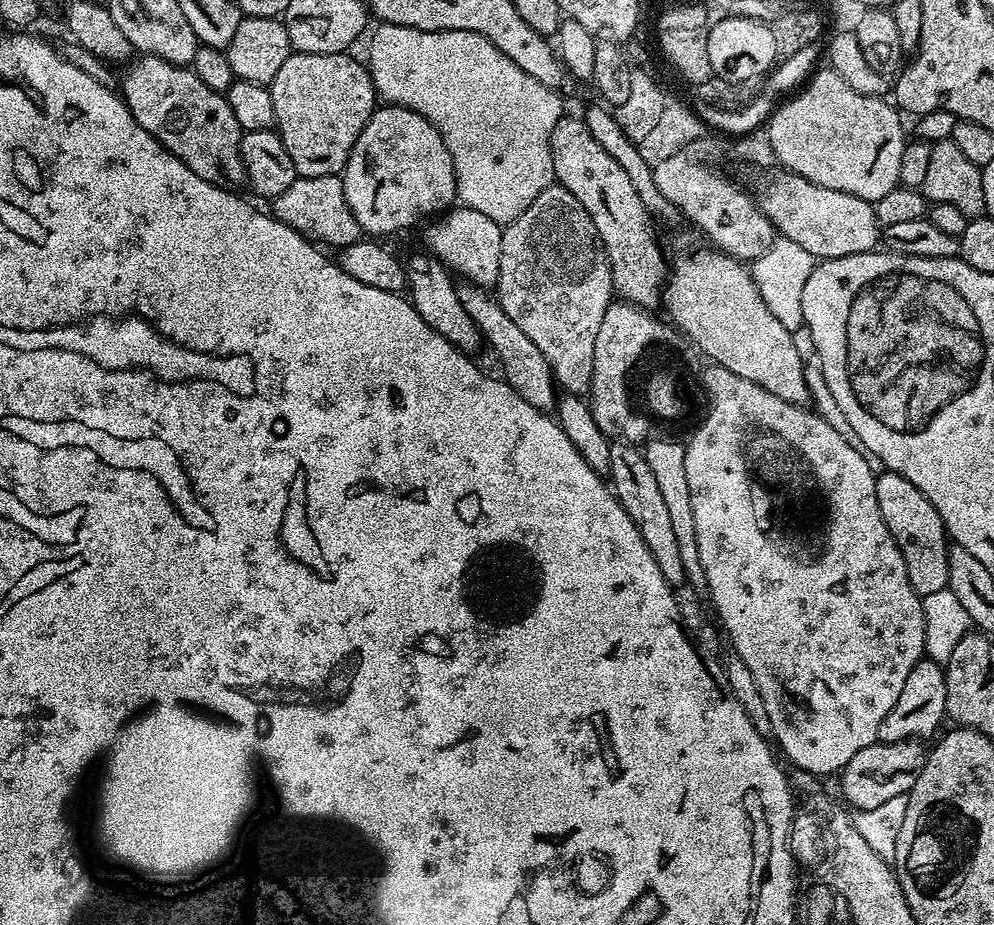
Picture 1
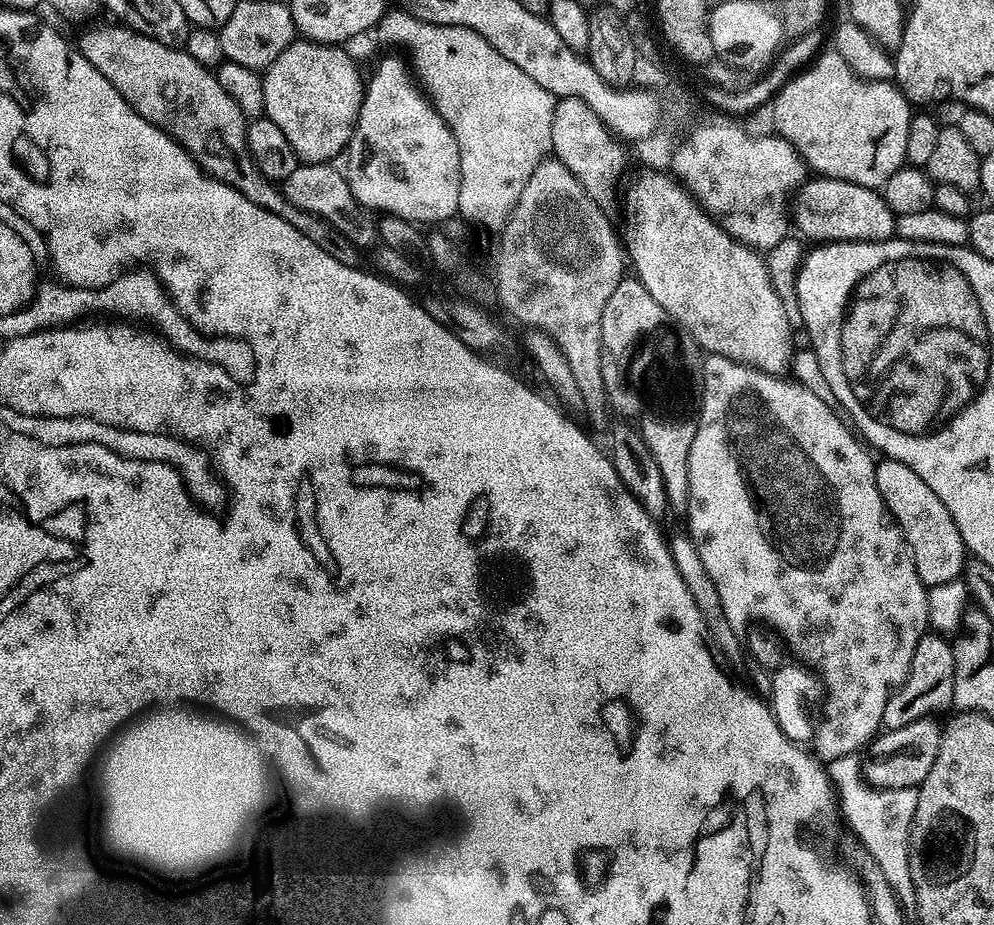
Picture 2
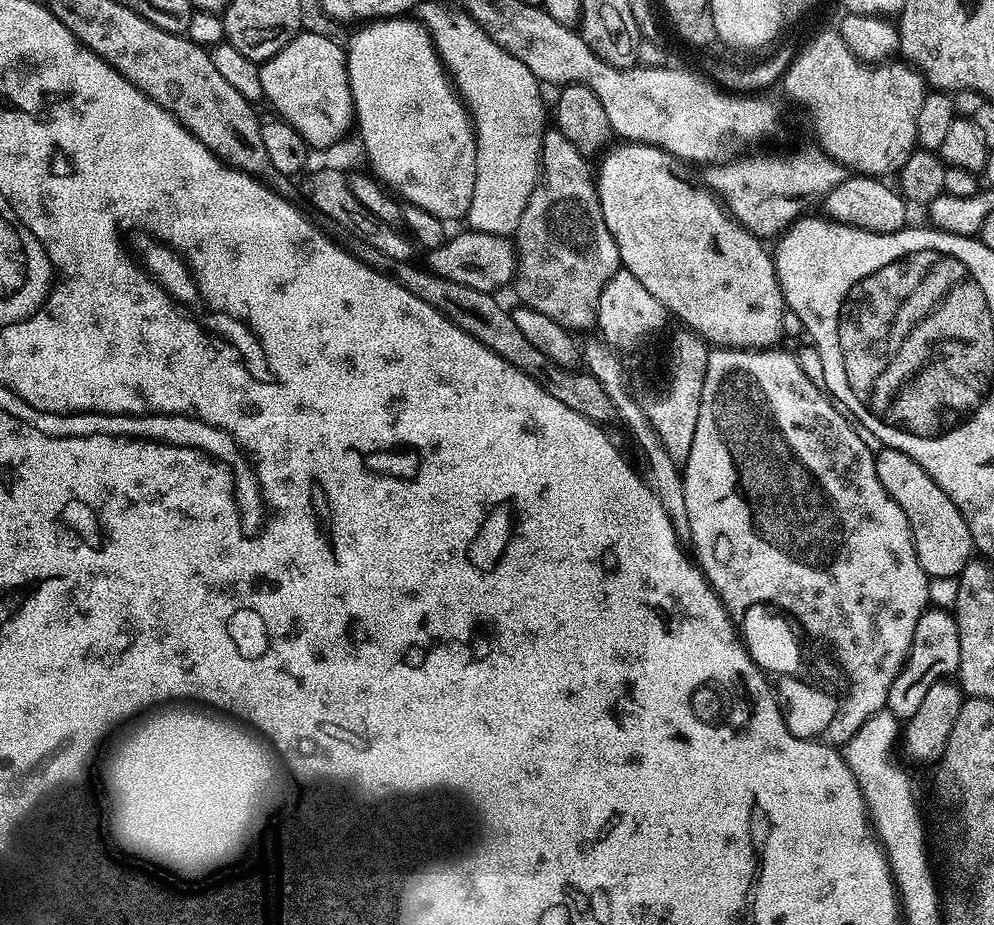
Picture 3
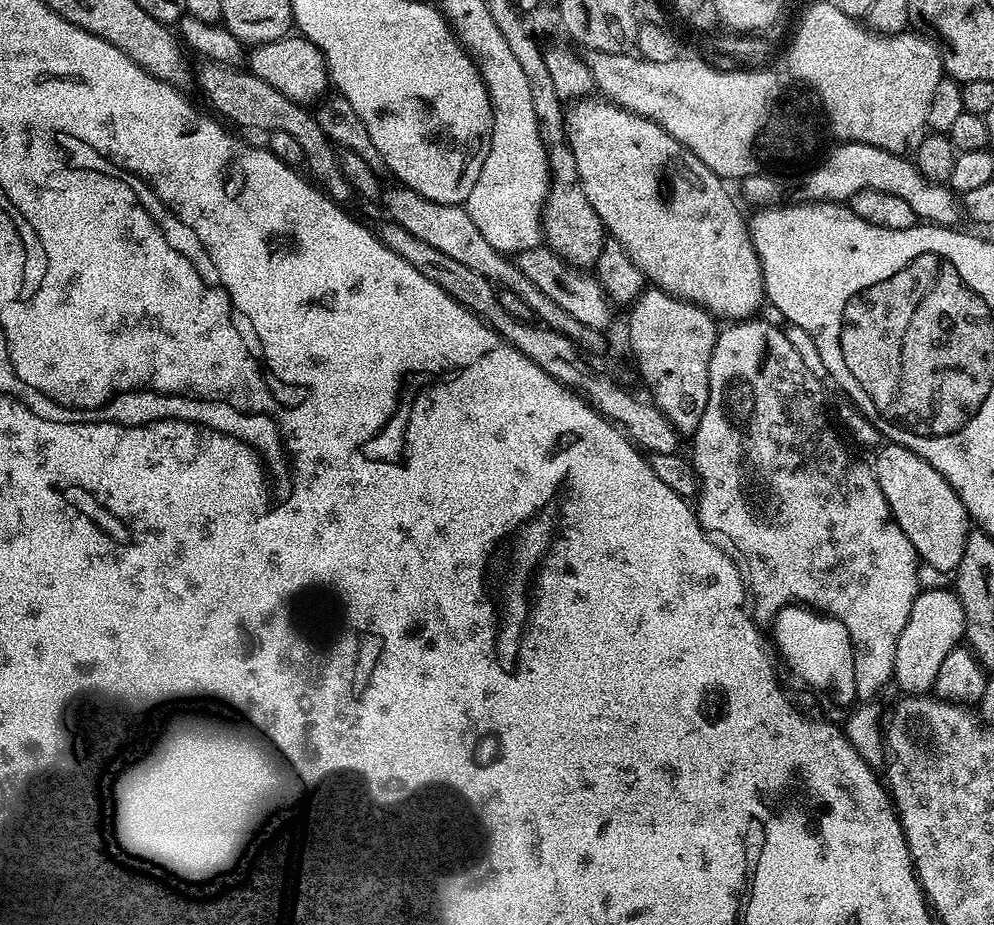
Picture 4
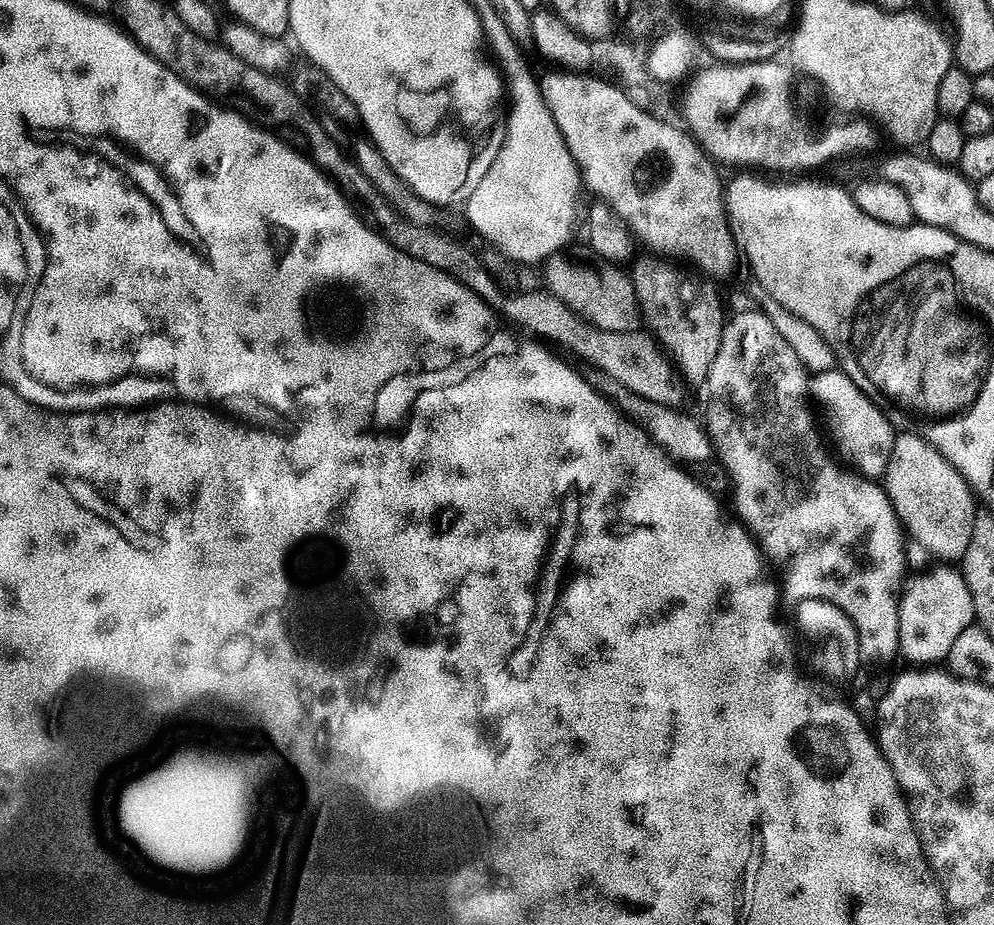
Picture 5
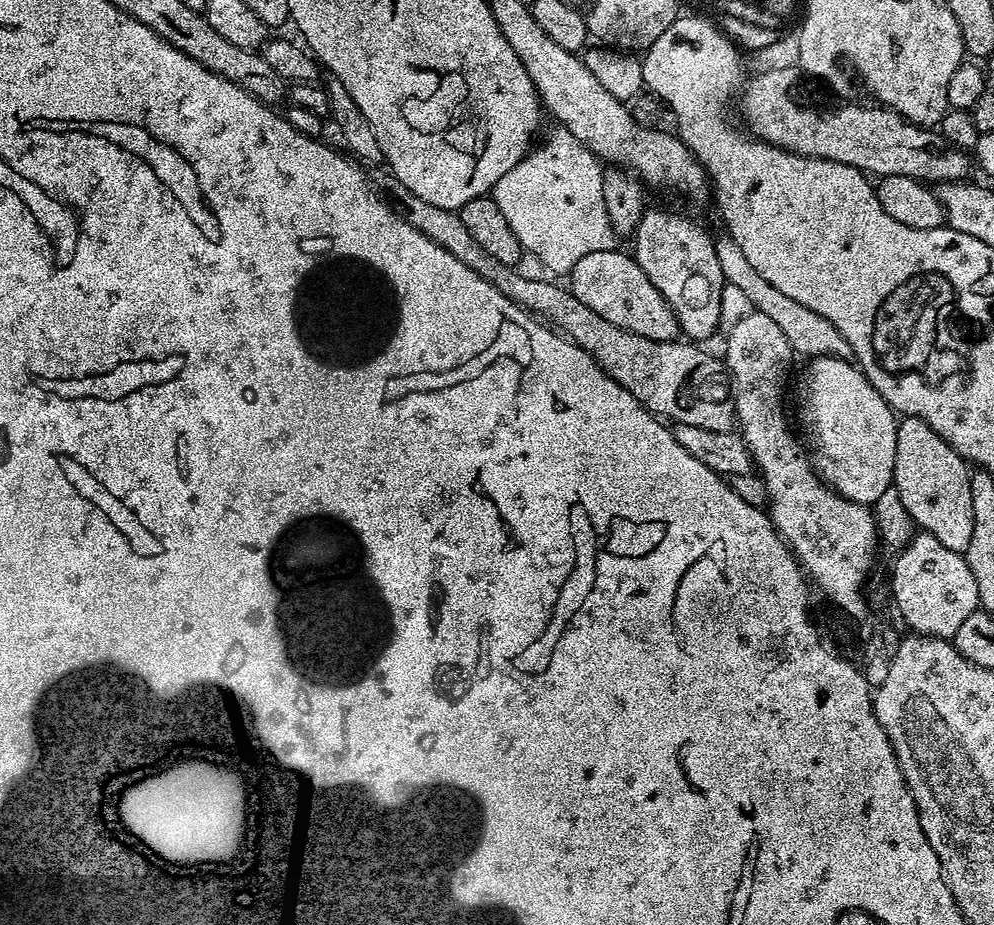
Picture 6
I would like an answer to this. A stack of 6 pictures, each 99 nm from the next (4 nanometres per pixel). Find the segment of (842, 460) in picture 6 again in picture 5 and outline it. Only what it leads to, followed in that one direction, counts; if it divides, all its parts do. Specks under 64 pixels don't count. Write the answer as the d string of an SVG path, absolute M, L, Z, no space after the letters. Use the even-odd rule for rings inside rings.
M839 370L820 372L817 376L815 373L810 380L810 392L815 403L824 407L824 416L836 435L836 444L846 455L852 456L851 463L869 478L883 477L898 432L878 405L866 394L862 394L862 390L850 382L846 373Z

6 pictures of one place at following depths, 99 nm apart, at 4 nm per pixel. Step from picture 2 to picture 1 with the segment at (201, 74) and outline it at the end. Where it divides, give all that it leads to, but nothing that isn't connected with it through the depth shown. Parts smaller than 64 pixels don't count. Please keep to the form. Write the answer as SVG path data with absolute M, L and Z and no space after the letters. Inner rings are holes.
M137 55L128 66L124 72L122 99L134 114L138 126L142 126L142 130L149 132L162 147L174 154L174 158L190 166L190 170L194 170L198 178L206 178L206 182L221 186L243 185L246 177L244 164L240 161L242 130L238 126L238 120L234 118L234 110L230 110L227 95L210 90L210 86L206 86L206 82L202 82L202 78L198 78L191 67L171 64L157 56Z

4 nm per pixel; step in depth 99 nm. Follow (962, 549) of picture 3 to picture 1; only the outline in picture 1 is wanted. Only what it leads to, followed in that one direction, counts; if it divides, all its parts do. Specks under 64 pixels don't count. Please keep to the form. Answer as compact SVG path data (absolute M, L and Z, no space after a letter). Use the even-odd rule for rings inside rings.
M881 471L876 478L876 497L878 510L882 510L882 518L886 522L886 530L894 538L898 550L902 550L902 558L906 562L906 574L910 578L910 586L919 596L934 594L948 586L948 545L950 537L944 530L944 523L934 510L930 498L914 486L906 478L896 472Z

